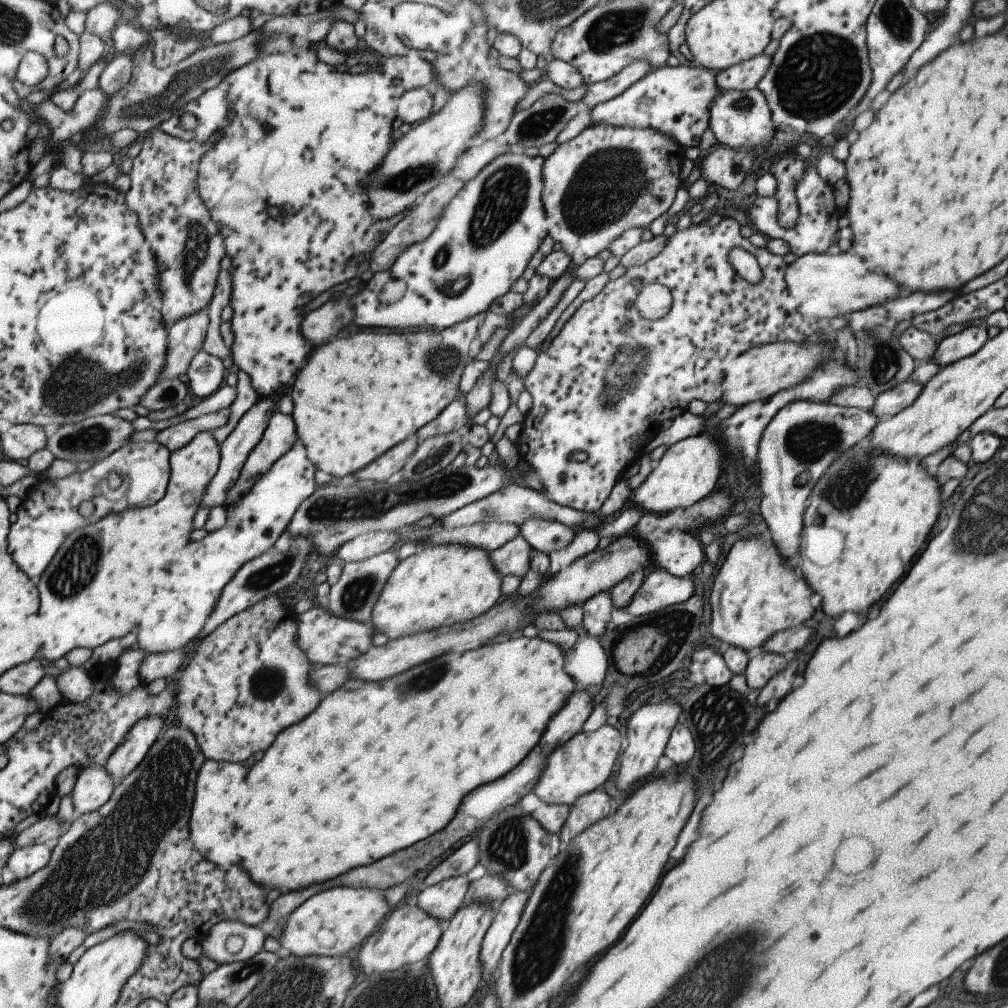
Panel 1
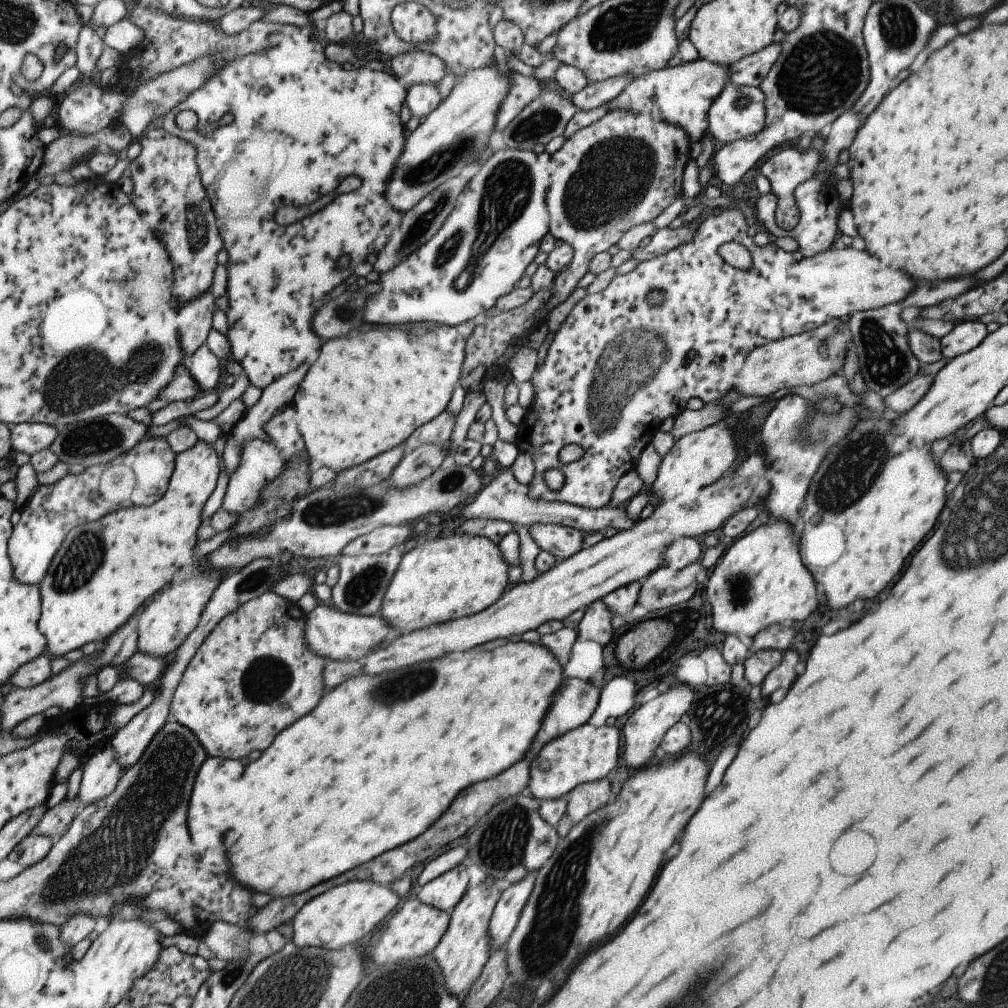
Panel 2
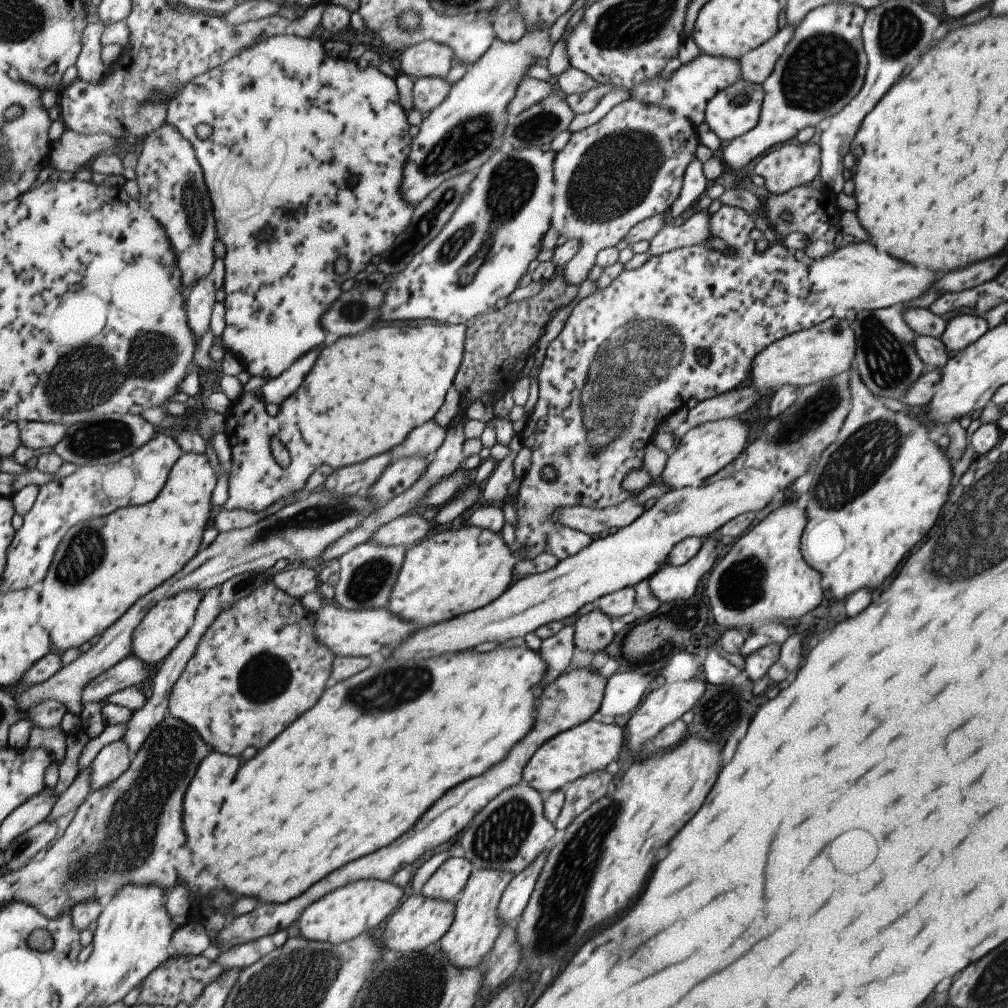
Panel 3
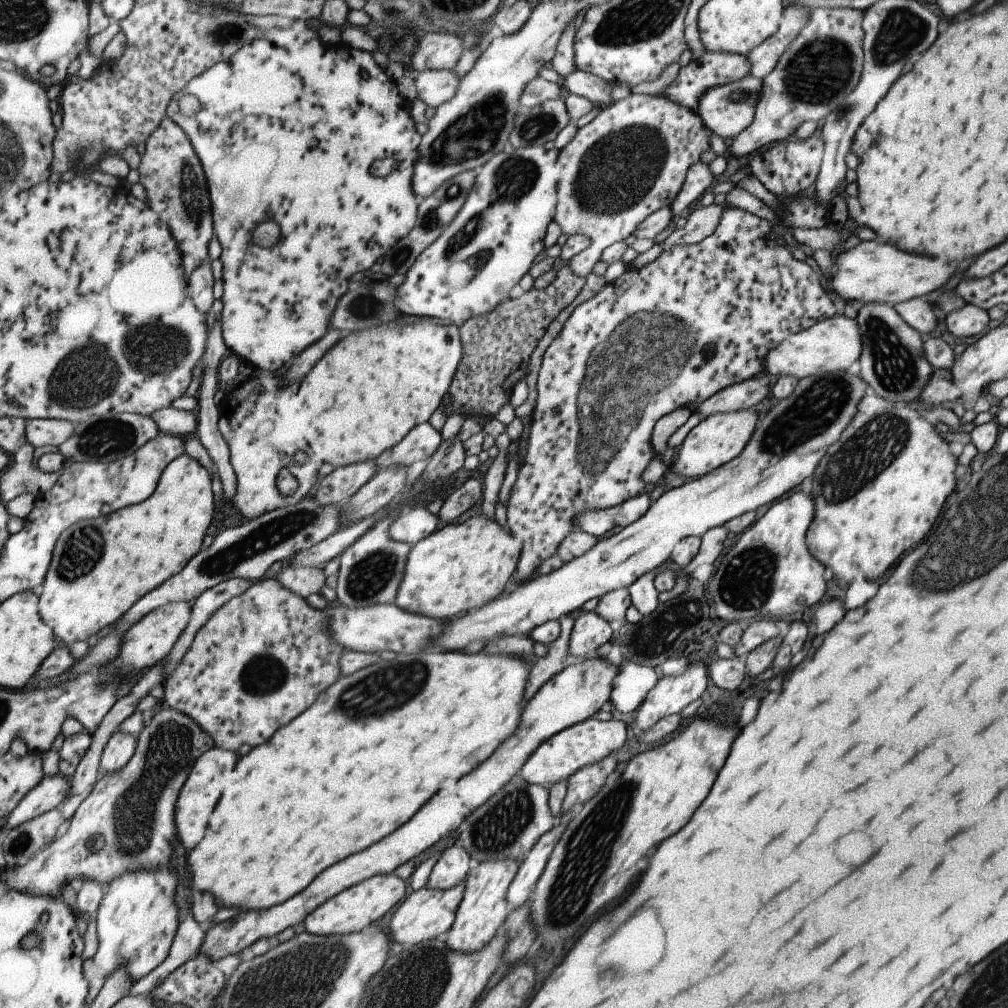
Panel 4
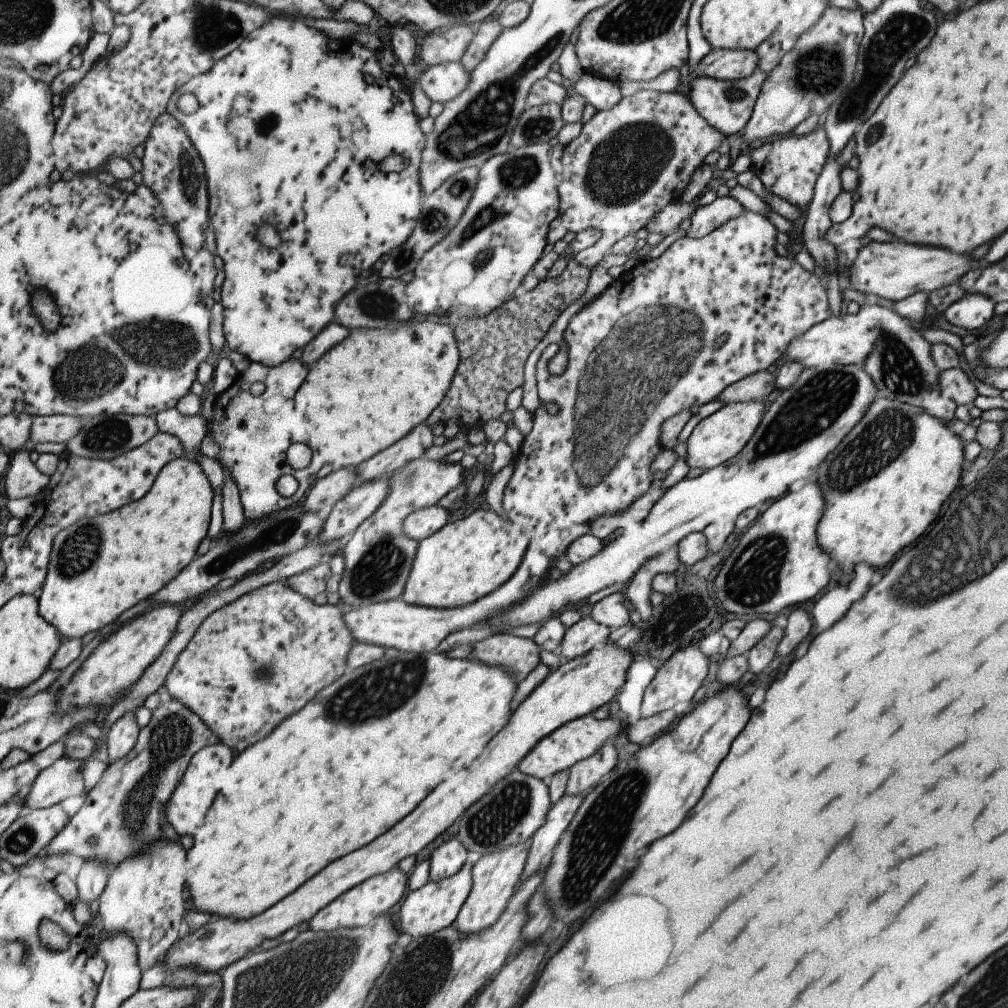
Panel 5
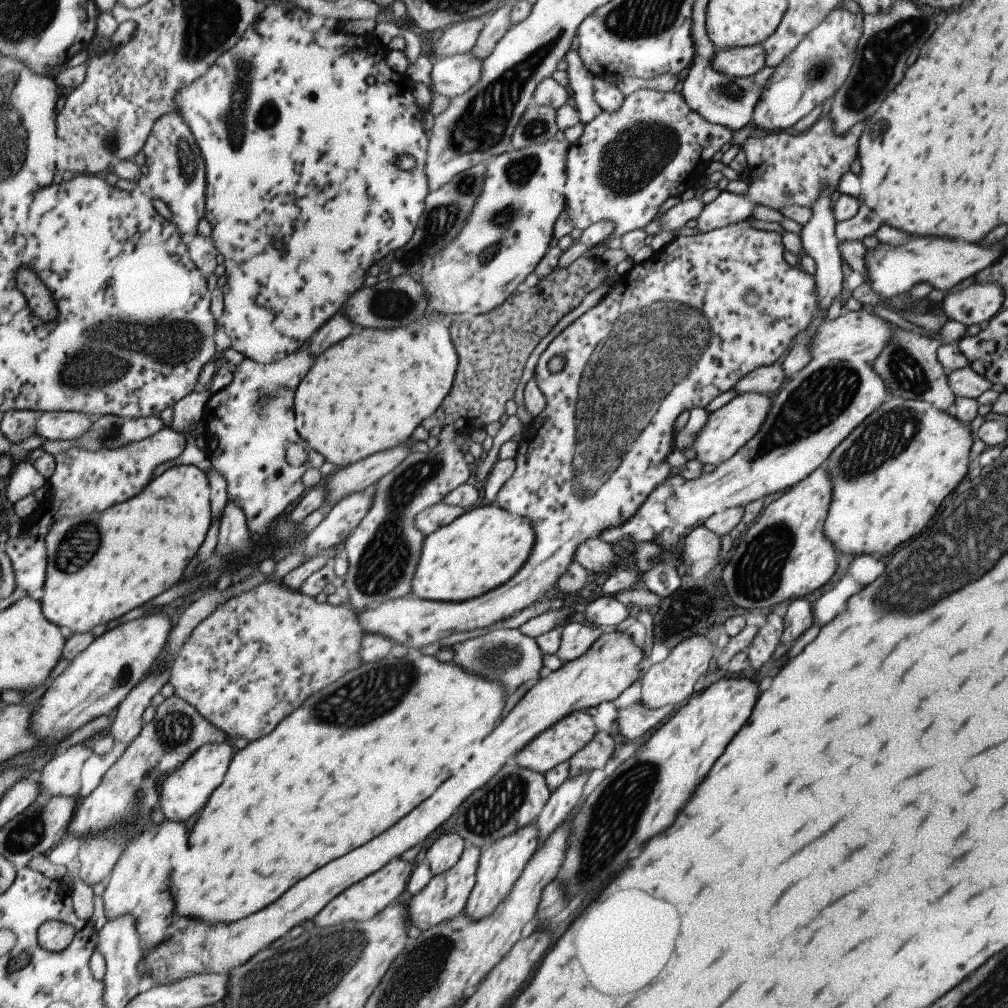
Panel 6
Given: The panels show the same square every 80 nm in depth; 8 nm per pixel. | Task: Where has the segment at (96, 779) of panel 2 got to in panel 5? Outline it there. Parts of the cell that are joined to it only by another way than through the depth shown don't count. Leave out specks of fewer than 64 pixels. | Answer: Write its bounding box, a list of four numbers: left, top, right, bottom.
[106,709,140,763]

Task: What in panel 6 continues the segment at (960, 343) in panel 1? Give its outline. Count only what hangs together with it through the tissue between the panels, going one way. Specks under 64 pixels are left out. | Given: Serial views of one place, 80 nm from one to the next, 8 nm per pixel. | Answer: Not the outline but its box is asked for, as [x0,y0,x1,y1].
[940,283,1004,326]

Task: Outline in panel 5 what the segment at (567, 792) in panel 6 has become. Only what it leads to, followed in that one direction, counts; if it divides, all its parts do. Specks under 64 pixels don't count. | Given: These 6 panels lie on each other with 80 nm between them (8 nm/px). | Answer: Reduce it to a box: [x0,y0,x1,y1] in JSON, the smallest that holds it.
[518,792,581,884]

